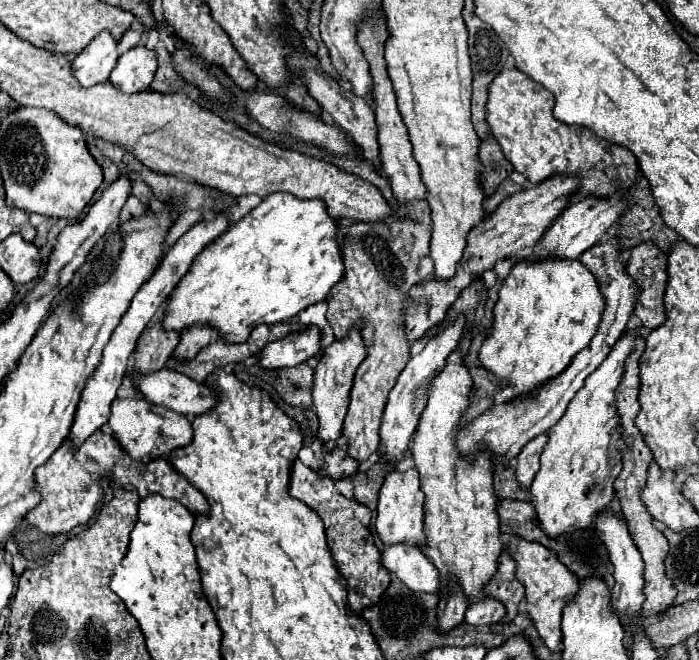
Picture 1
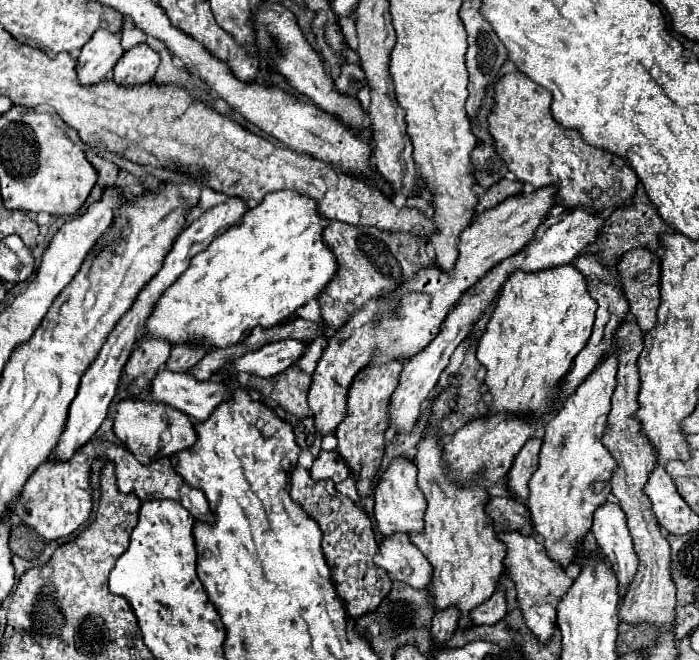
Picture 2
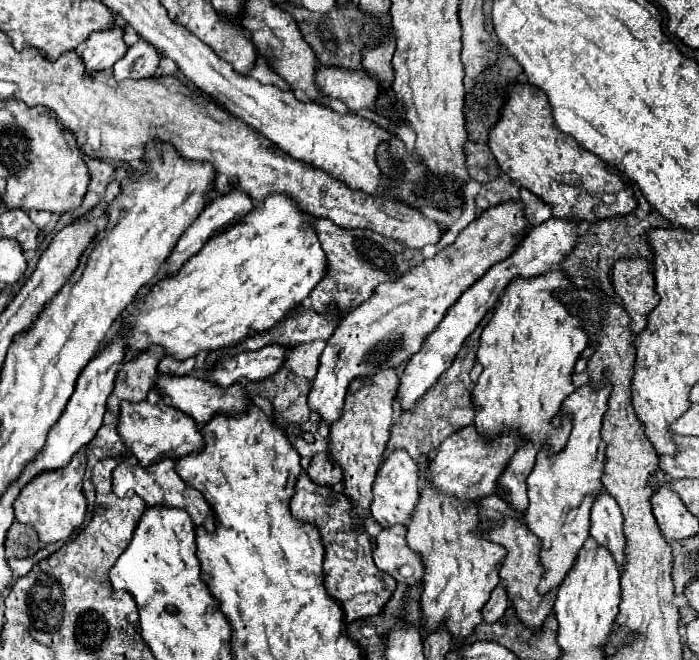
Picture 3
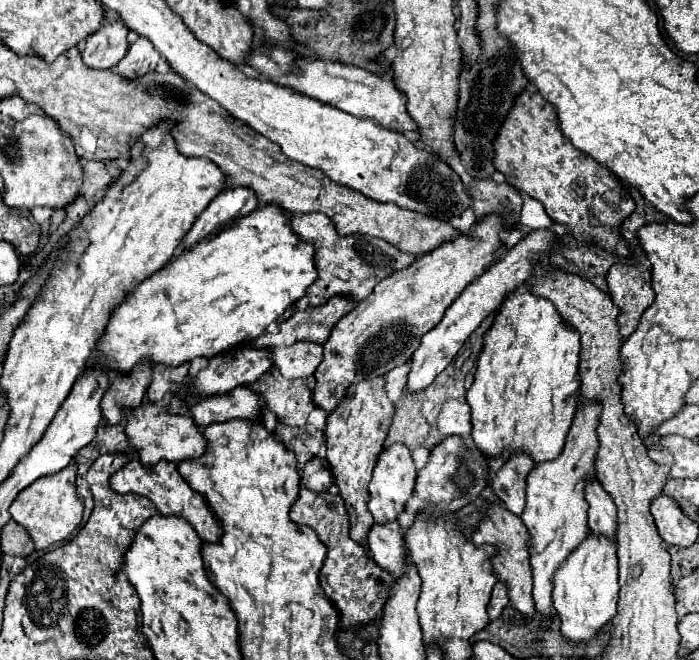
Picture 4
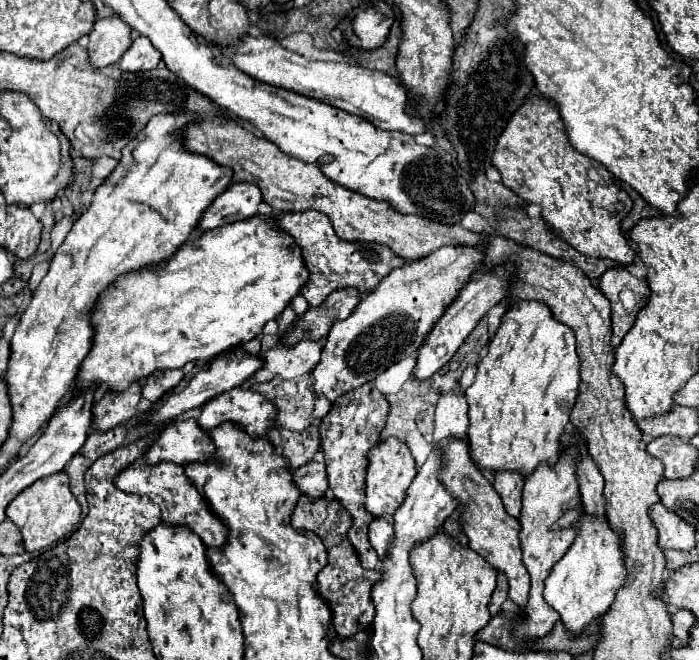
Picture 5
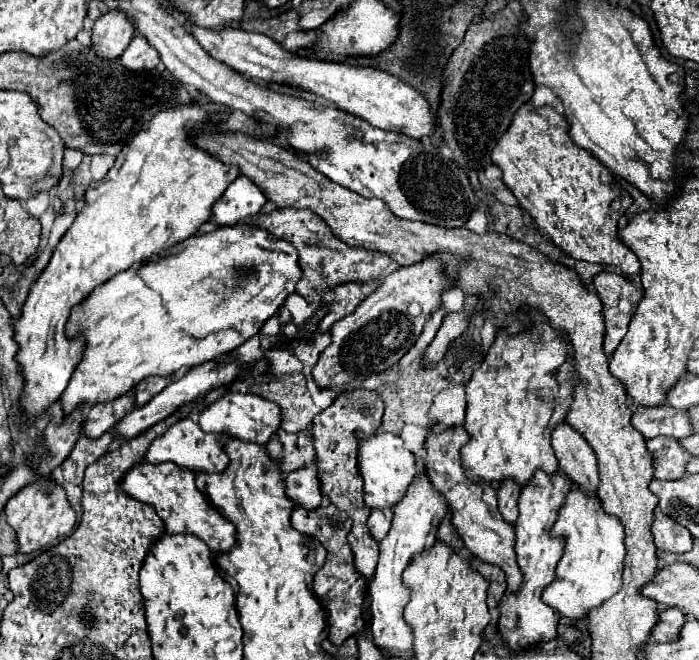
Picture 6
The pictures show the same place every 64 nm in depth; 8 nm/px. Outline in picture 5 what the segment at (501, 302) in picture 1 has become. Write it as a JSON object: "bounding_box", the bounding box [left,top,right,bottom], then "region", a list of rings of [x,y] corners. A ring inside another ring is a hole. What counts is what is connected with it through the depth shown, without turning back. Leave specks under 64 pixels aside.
{"bounding_box":[464,300,580,476],"region":[[[516,300],[502,316],[502,324],[490,338],[488,356],[478,362],[474,384],[464,392],[468,400],[468,440],[472,456],[490,470],[518,470],[528,476],[540,462],[554,464],[560,458],[560,436],[564,434],[574,408],[580,376],[576,336],[554,320],[550,308],[538,300]]]}

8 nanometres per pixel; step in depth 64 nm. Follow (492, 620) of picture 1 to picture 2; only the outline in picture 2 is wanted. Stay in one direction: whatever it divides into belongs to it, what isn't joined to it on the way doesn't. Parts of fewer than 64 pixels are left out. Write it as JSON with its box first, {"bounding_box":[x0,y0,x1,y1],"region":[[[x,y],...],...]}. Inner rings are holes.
{"bounding_box":[470,590,506,624],"region":[[[498,590],[484,604],[470,612],[472,624],[496,624],[506,616],[506,598]]]}

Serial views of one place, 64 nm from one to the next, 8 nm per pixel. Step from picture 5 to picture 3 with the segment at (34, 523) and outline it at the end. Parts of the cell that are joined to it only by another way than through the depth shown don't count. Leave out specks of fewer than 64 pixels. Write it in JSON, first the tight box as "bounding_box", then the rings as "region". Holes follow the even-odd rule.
{"bounding_box":[14,450,86,544],"region":[[[80,450],[72,456],[70,464],[60,470],[44,470],[38,476],[34,476],[22,490],[20,496],[14,502],[14,514],[16,520],[22,524],[34,526],[38,532],[38,538],[42,544],[58,542],[70,538],[70,534],[82,526],[86,518],[86,496],[82,488],[84,472],[86,472],[86,450]]]}

